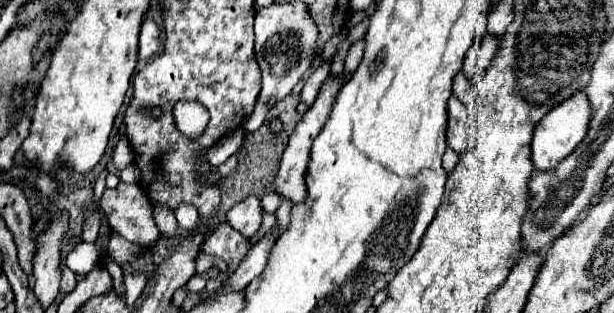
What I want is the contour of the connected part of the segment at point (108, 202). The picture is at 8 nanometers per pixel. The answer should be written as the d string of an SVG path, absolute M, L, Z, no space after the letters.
M118 184L116 188L106 188L100 204L110 228L126 240L140 246L150 246L160 238L152 218L150 200L140 186Z

